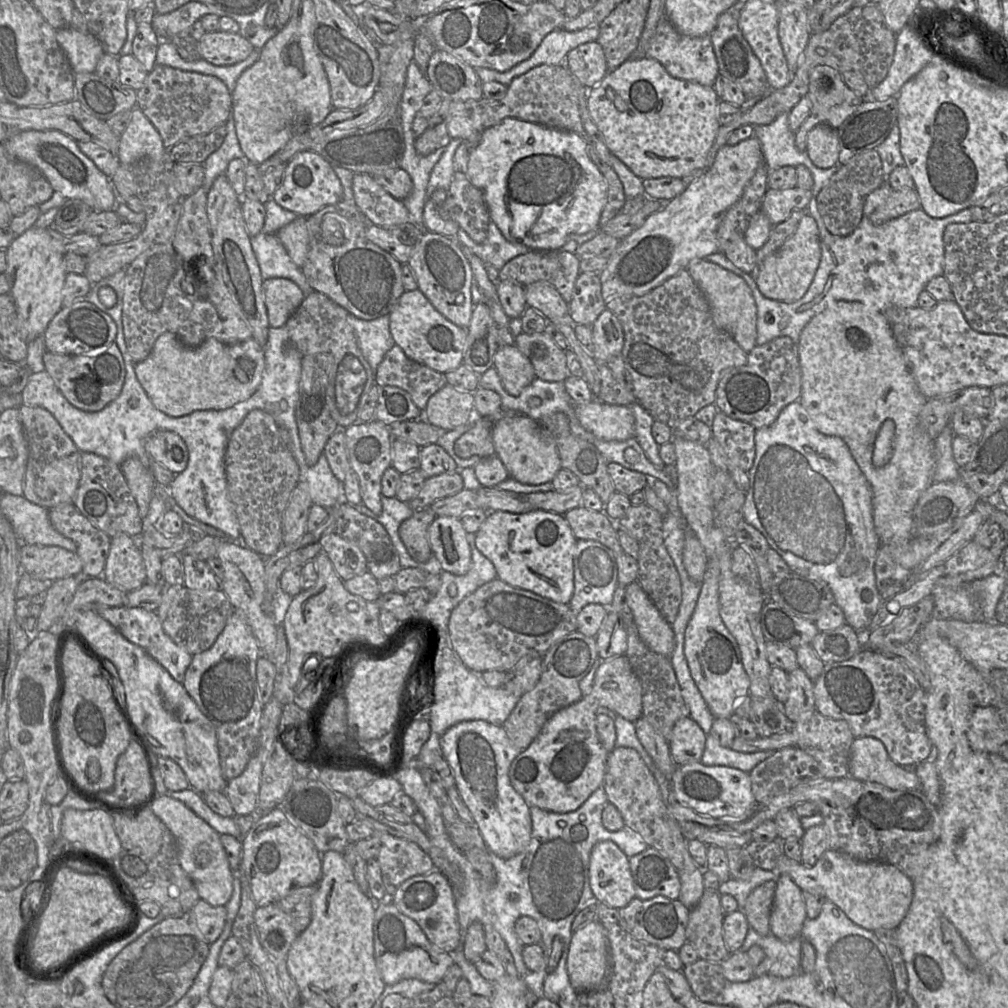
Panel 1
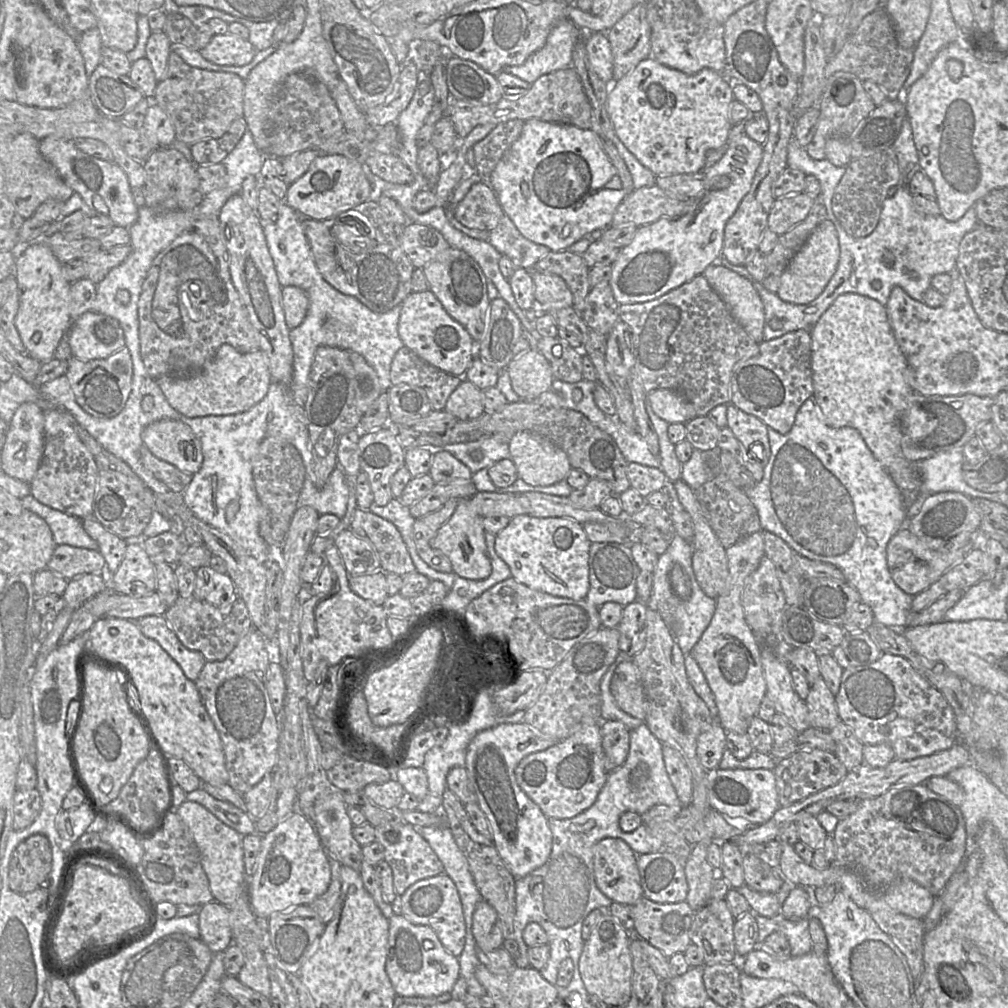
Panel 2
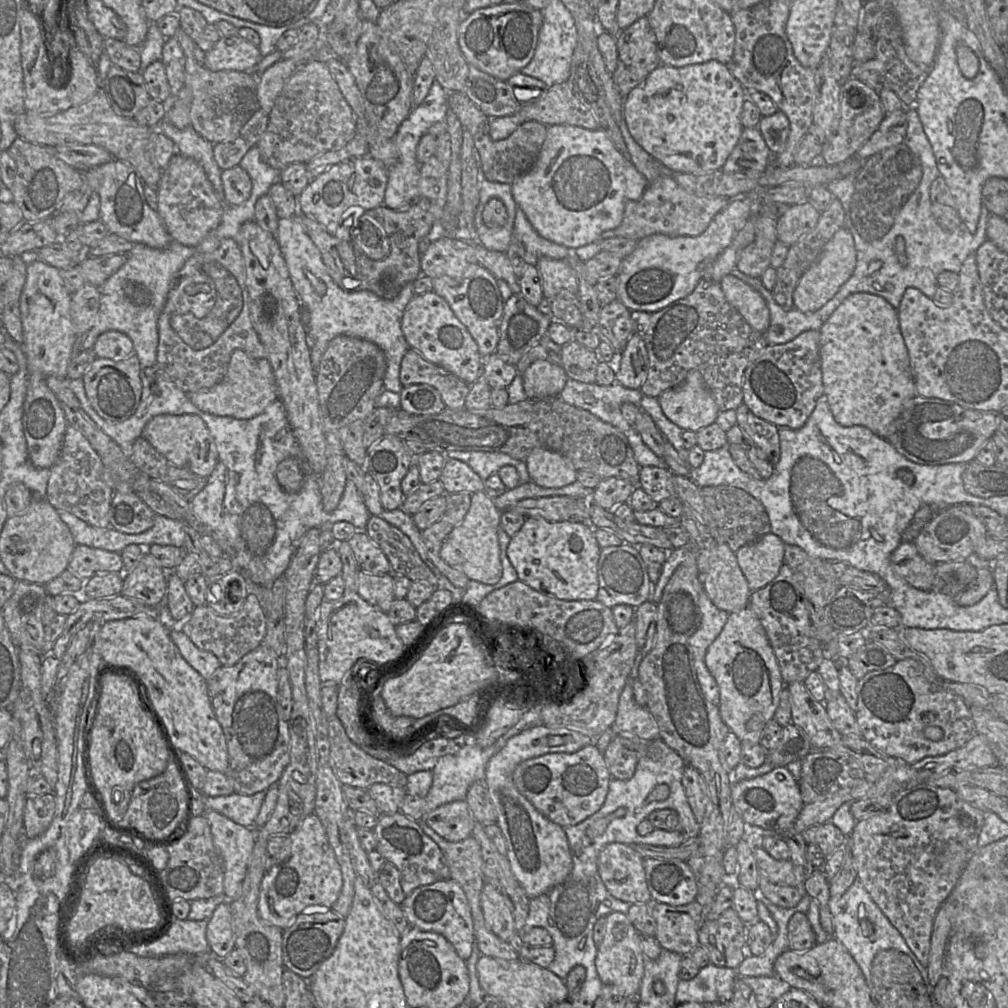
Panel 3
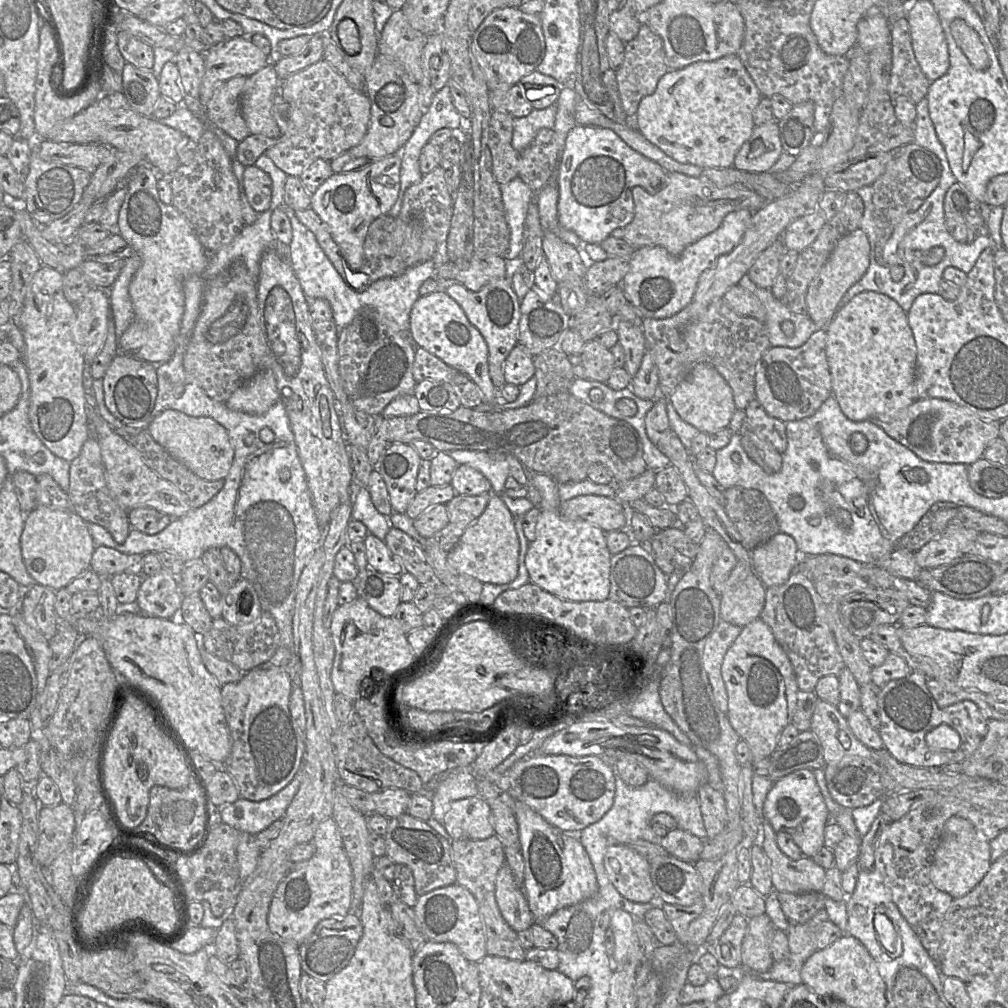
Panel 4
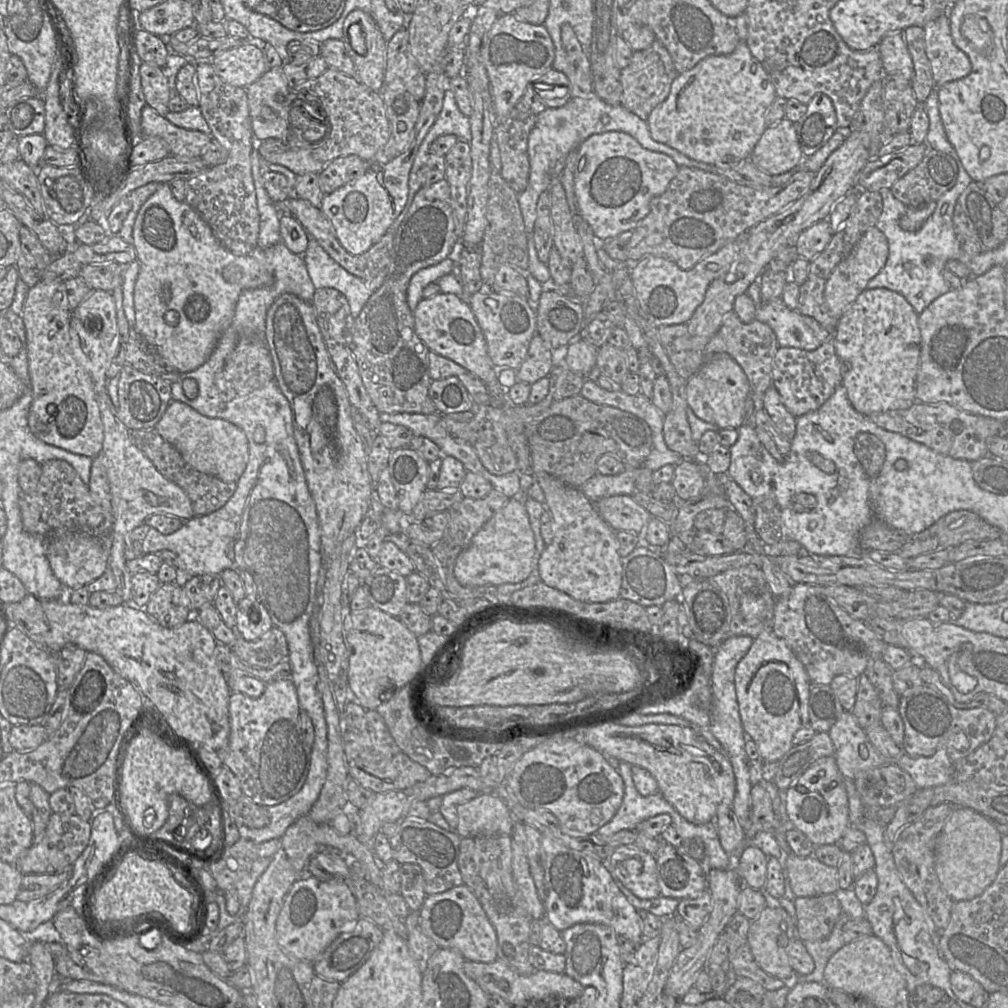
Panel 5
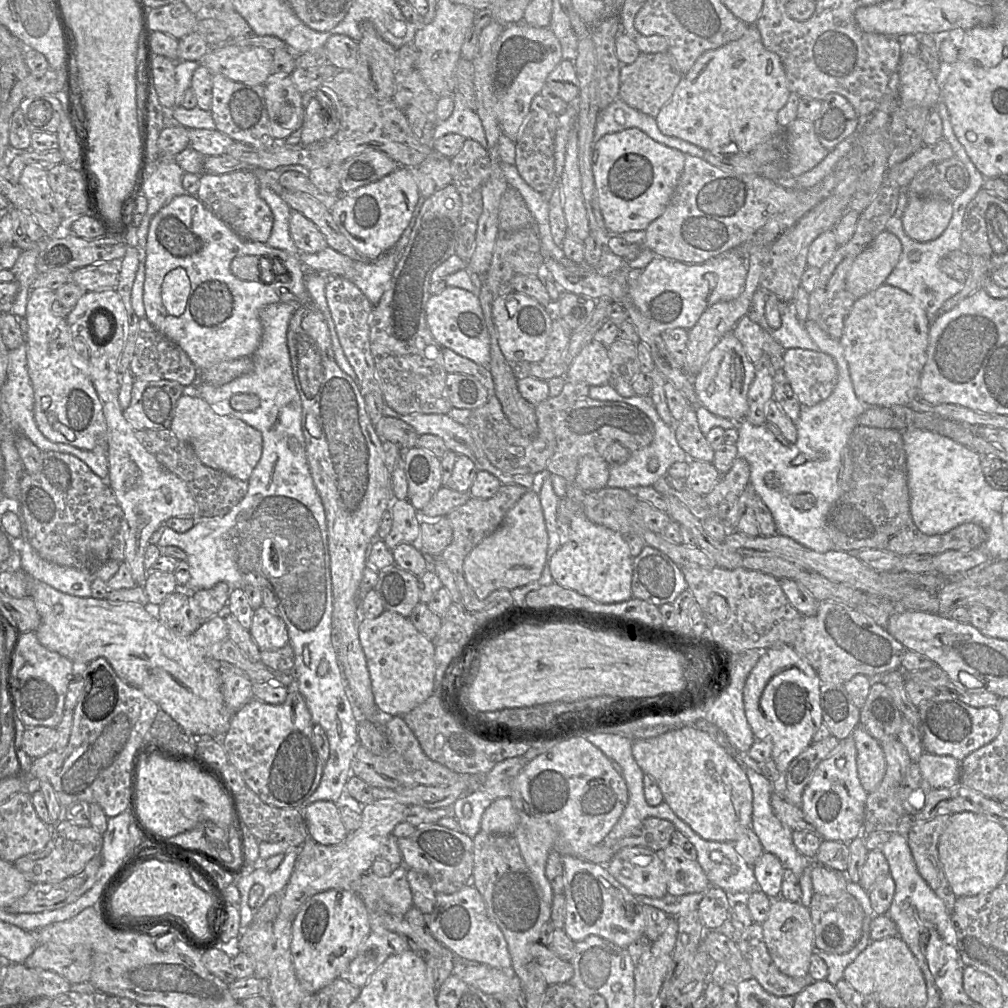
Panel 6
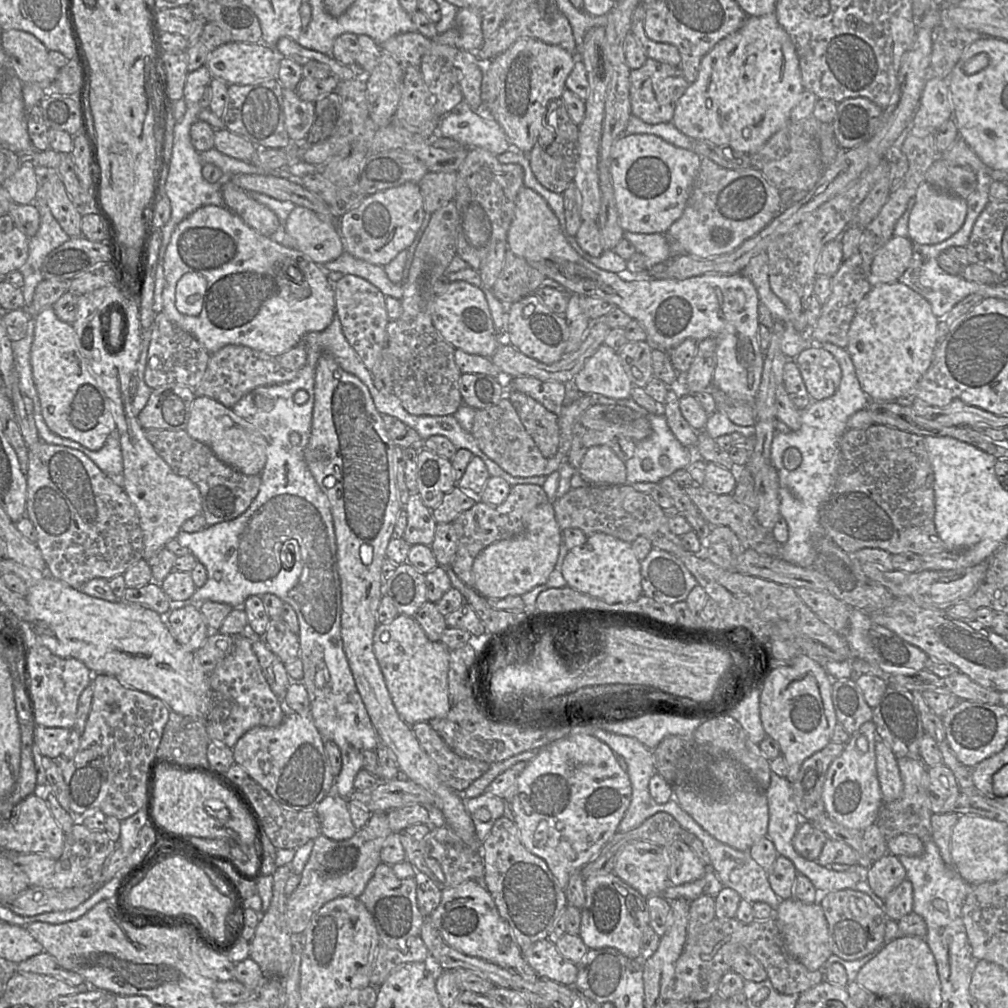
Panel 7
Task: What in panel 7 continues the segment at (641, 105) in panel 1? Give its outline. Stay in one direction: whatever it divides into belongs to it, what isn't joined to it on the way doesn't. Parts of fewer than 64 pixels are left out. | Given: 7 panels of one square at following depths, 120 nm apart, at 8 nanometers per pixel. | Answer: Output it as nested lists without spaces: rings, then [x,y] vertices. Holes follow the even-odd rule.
[[[775,13],[760,17],[747,16],[743,25],[736,32],[720,41],[702,58],[698,77],[689,84],[685,93],[678,100],[671,122],[681,133],[691,139],[708,141],[716,146],[728,147],[740,153],[750,154],[758,150],[773,134],[790,122],[791,111],[798,104],[804,90],[795,45],[789,34],[779,24]]]

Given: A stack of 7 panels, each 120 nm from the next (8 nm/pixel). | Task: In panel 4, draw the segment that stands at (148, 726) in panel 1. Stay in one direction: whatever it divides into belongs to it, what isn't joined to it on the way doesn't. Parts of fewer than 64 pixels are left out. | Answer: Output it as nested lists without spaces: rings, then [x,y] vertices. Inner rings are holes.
[[[102,608],[87,614],[77,614],[71,610],[71,616],[61,621],[69,622],[82,636],[96,638],[102,646],[107,660],[120,677],[150,693],[162,706],[170,724],[178,731],[192,752],[203,755],[208,760],[223,767],[231,752],[231,735],[222,707],[222,685],[207,670],[201,659],[200,636],[182,622],[177,624],[171,619],[157,618],[143,613],[122,612],[113,618],[107,618]]]

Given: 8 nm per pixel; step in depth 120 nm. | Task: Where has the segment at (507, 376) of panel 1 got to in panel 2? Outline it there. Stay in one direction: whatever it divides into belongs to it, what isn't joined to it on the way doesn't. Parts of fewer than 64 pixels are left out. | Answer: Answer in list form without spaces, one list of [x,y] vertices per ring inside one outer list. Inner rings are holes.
[[[536,349],[515,355],[505,370],[513,390],[523,400],[533,400],[551,390],[555,379],[549,361]]]

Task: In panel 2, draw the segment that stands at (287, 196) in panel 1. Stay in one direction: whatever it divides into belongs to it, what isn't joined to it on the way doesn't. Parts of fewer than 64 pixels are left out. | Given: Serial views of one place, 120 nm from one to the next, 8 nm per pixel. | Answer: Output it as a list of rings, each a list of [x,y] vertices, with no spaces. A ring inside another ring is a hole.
[[[341,155],[319,156],[303,176],[288,186],[283,202],[302,218],[322,221],[336,216],[336,208],[342,205],[357,206],[374,201],[373,185],[366,176],[365,168],[365,164]]]

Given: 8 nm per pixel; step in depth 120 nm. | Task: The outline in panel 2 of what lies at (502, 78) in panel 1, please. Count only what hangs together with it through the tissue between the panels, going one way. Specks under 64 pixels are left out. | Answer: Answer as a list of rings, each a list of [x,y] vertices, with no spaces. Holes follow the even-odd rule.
[[[562,20],[552,28],[541,49],[521,65],[506,67],[503,72],[532,84],[542,75],[569,68],[574,45],[582,36],[582,31],[571,21]]]

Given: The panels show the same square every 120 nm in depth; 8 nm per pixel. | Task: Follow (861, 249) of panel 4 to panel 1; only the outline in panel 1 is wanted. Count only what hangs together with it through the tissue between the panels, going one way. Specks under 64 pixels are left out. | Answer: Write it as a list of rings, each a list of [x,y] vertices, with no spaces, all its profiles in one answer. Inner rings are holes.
[[[806,213],[801,218],[796,232],[775,253],[767,257],[751,275],[766,298],[791,303],[802,298],[807,292],[820,259],[819,229],[815,219]]]

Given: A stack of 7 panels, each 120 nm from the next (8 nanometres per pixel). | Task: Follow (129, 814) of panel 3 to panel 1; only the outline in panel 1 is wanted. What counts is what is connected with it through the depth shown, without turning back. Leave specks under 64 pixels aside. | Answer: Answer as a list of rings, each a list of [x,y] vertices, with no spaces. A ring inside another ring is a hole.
[[[132,740],[117,760],[114,785],[100,796],[119,809],[135,813],[154,797],[155,788],[148,752]]]

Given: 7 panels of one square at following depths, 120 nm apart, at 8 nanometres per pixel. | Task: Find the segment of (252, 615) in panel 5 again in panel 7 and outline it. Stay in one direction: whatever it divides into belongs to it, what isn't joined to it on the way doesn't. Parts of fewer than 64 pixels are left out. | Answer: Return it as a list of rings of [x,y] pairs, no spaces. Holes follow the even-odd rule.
[[[271,619],[262,639],[283,663],[299,658],[298,636],[292,633],[282,620]]]

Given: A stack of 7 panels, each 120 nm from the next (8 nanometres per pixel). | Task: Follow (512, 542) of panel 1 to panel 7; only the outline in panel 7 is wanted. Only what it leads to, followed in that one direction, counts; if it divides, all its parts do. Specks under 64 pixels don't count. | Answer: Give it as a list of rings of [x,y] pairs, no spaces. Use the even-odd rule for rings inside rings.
[[[594,533],[584,544],[569,550],[561,566],[568,587],[607,604],[634,602],[642,595],[640,561],[631,543],[604,533]]]

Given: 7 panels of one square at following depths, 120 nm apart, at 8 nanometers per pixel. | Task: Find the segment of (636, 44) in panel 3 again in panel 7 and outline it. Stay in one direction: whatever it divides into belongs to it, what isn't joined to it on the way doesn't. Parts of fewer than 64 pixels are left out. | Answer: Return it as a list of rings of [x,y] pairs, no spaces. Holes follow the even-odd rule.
[[[650,58],[639,69],[631,70],[629,83],[631,112],[648,124],[671,122],[676,104],[690,84],[679,67]]]

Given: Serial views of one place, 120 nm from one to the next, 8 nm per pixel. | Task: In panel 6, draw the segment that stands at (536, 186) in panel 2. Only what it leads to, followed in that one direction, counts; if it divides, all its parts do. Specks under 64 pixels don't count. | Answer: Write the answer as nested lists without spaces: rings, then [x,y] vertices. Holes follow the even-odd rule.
[[[636,128],[605,135],[598,142],[593,143],[592,172],[598,203],[605,227],[611,235],[621,235],[629,231],[644,231],[664,212],[683,172],[686,156],[678,150],[654,141]]]

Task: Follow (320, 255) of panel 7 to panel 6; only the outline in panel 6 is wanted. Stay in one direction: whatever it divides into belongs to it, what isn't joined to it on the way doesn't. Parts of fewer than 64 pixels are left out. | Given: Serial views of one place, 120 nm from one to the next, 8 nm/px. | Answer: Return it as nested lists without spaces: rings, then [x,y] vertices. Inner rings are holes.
[[[297,211],[289,218],[289,232],[296,247],[304,253],[317,253],[328,247],[327,241],[318,227],[310,219]]]

